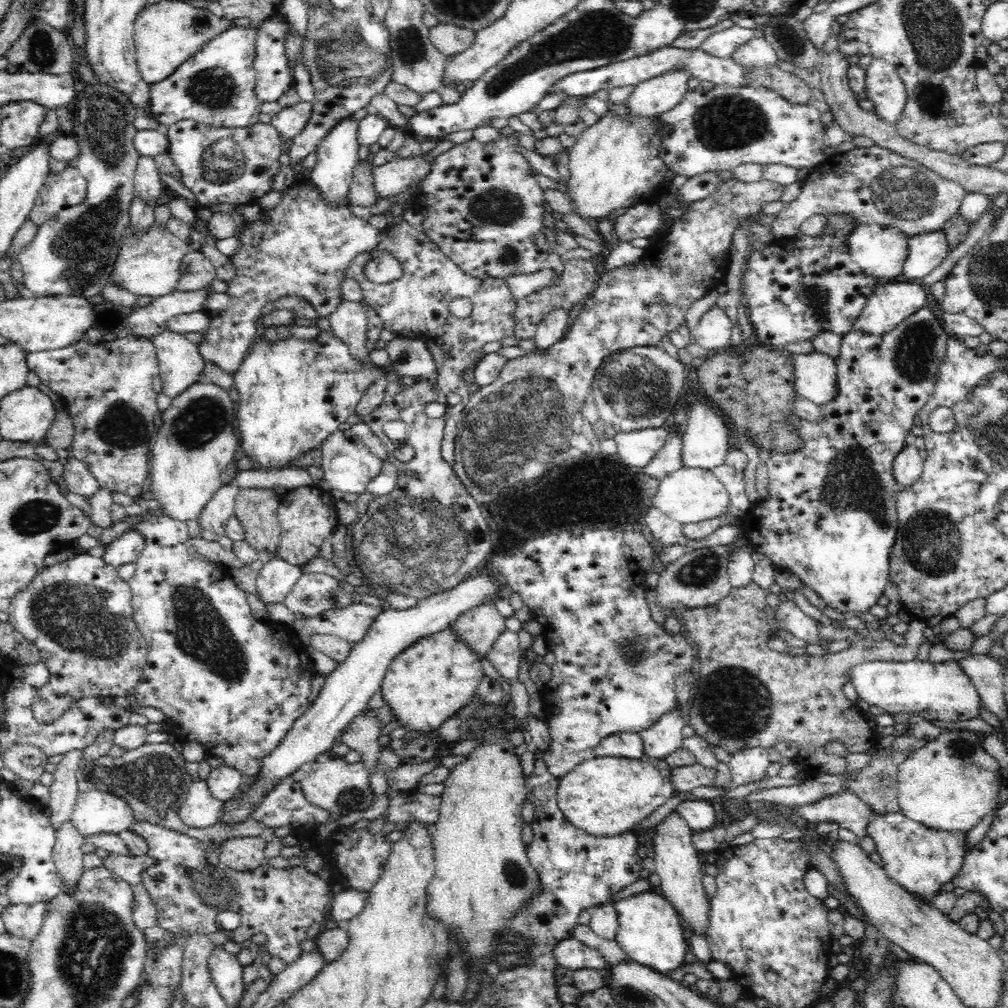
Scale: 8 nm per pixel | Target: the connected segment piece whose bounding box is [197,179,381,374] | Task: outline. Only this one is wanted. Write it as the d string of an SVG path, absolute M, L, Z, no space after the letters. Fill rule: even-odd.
M310 179L296 181L293 183L286 191L282 193L282 199L280 202L272 208L272 210L261 210L260 220L254 220L254 222L244 223L242 228L237 228L235 231L235 236L239 236L241 245L239 249L231 255L228 255L229 261L234 265L236 276L229 283L227 294L230 295L230 304L229 307L219 314L218 316L211 316L211 323L209 328L205 331L205 340L200 343L198 346L198 351L202 355L204 362L213 362L222 370L225 370L227 373L233 374L238 370L242 360L246 355L252 340L256 336L256 321L258 318L261 318L260 311L264 308L264 305L267 302L276 302L278 299L283 297L298 297L300 299L306 300L315 308L317 312L317 317L327 317L329 314L332 314L336 310L336 307L342 302L341 286L342 280L346 277L346 269L351 265L351 262L358 256L360 253L371 252L376 248L378 241L380 240L380 230L375 228L370 224L368 220L363 220L362 218L356 218L350 210L349 204L346 206L338 206L338 208L333 208L329 206L329 203L326 199L323 198L323 195L320 193L320 190L311 182Z

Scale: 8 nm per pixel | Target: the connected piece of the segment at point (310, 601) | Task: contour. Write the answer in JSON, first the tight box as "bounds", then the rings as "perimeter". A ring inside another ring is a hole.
{"bounds":[283,573,352,619],"perimeter":[[[302,573],[290,594],[283,600],[292,612],[303,614],[304,619],[331,608],[346,608],[352,602],[352,595],[338,583],[338,580],[326,573]]]}

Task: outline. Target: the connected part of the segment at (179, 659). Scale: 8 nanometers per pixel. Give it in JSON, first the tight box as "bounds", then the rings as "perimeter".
{"bounds":[127,514,316,776],"perimeter":[[[152,514],[147,519],[132,523],[129,530],[139,532],[143,536],[145,545],[139,552],[134,575],[127,581],[132,591],[131,605],[134,611],[134,621],[147,641],[147,664],[142,679],[138,684],[135,697],[142,707],[152,707],[164,713],[165,721],[170,720],[175,729],[180,728],[186,733],[188,742],[199,742],[206,747],[211,757],[223,758],[226,765],[238,770],[242,775],[256,776],[260,773],[263,759],[266,759],[276,748],[287,732],[292,728],[299,716],[302,716],[311,706],[308,697],[311,694],[312,678],[316,674],[313,663],[304,645],[294,631],[293,626],[284,626],[276,622],[262,622],[256,620],[250,613],[250,606],[246,601],[246,593],[232,579],[230,570],[210,561],[198,553],[196,547],[190,543],[190,532],[186,522],[174,520],[164,514]]]}

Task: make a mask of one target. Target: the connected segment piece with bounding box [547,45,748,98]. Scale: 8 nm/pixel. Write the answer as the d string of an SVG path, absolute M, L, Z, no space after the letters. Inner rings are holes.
M670 45L642 56L636 56L636 58L613 62L592 70L572 73L570 76L558 80L556 84L552 84L547 93L585 98L591 96L597 90L602 90L602 88L609 91L611 88L620 88L620 86L637 85L674 69L684 69L686 73L690 73L690 78L692 78L694 84L701 80L708 80L713 82L714 86L728 85L738 87L744 86L744 78L746 78L746 72L748 72L748 67L736 63L734 59L712 56L702 50L701 47L682 49Z

